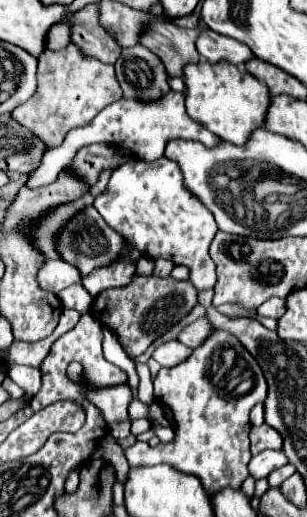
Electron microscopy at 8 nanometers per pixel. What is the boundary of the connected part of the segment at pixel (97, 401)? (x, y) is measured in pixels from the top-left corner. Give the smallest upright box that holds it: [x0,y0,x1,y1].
[87,384,133,424]

